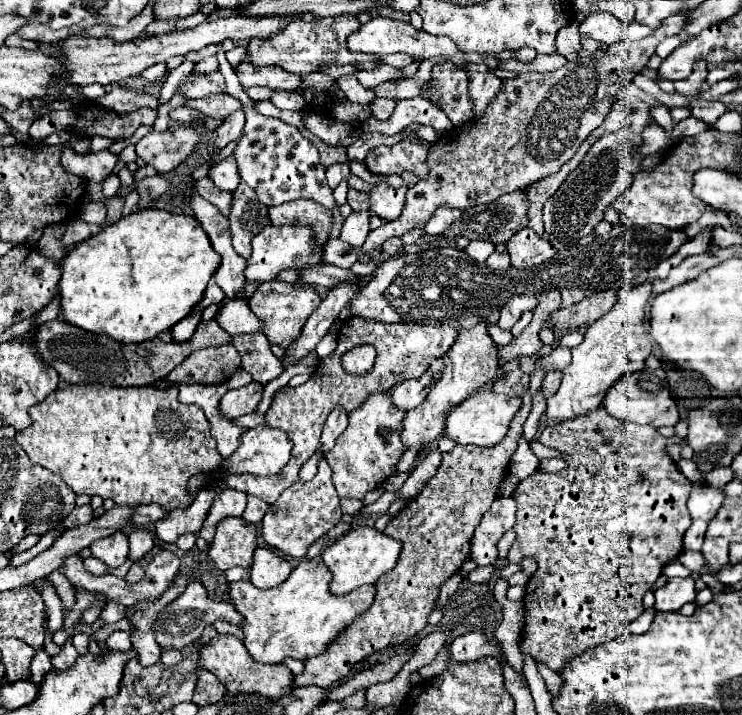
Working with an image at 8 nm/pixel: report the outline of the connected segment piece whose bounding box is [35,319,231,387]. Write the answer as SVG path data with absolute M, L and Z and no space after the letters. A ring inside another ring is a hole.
M55 319L49 323L39 325L35 331L35 343L45 363L49 363L63 381L73 385L111 385L111 387L133 387L133 385L153 385L159 379L165 379L169 371L179 365L187 355L191 355L197 349L205 347L219 347L231 341L231 335L227 335L213 319L203 321L193 337L185 343L175 343L171 337L171 331L165 331L157 335L151 341L145 343L119 343L111 339L109 335L91 335L89 331L83 331L67 321ZM137 349L149 349L153 353L151 359L139 357Z

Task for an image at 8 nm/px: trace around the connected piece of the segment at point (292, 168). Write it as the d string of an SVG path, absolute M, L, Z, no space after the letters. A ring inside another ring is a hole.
M222 44L218 45L216 56L219 61L219 71L226 82L226 93L241 101L245 117L247 117L243 135L233 153L243 181L255 189L259 201L265 203L267 207L281 205L281 203L295 201L295 199L313 199L321 203L323 207L333 209L335 199L325 179L325 167L319 163L319 153L313 147L313 143L305 139L295 127L279 119L263 117L253 111L255 102L245 93L243 86L239 83L233 68L226 59L226 51Z

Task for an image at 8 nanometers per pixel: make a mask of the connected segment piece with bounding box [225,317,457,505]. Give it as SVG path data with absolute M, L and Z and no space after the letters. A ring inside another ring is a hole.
M351 317L341 327L341 333L337 339L337 349L333 351L333 355L319 359L321 365L307 383L303 383L299 387L281 389L277 393L273 405L265 413L265 417L267 417L265 425L287 431L291 441L295 443L289 463L281 469L279 475L273 475L273 477L255 477L255 475L247 475L247 473L229 475L225 479L225 485L235 491L255 495L255 497L263 499L265 503L273 505L287 487L291 487L293 483L299 481L301 465L319 449L319 435L323 431L323 423L335 405L341 405L347 411L353 411L365 401L367 395L379 393L379 391L389 391L391 387L395 387L395 383L403 383L407 379L415 379L419 375L423 375L427 365L433 359L443 357L449 351L449 347L455 343L455 339L457 339L457 331L451 325L441 325L441 327L427 327L427 325L417 325L417 323L385 325L385 323L369 321L363 317ZM365 343L373 345L375 353L377 353L371 371L367 371L365 375L345 373L345 369L341 367L341 357L347 351L351 351L353 347L365 345Z

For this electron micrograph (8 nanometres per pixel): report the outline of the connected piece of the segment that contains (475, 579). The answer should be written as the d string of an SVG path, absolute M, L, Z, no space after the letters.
M487 565L487 567L475 567L469 577L467 577L471 583L475 585L483 585L483 583L489 583L493 579L493 567Z

